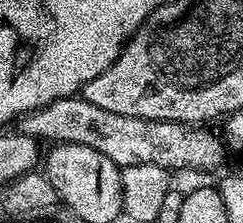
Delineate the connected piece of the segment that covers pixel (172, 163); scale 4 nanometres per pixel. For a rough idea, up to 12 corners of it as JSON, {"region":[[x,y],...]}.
{"region":[[65,96],[18,117],[36,141],[92,146],[121,169],[221,166],[209,127]]}

